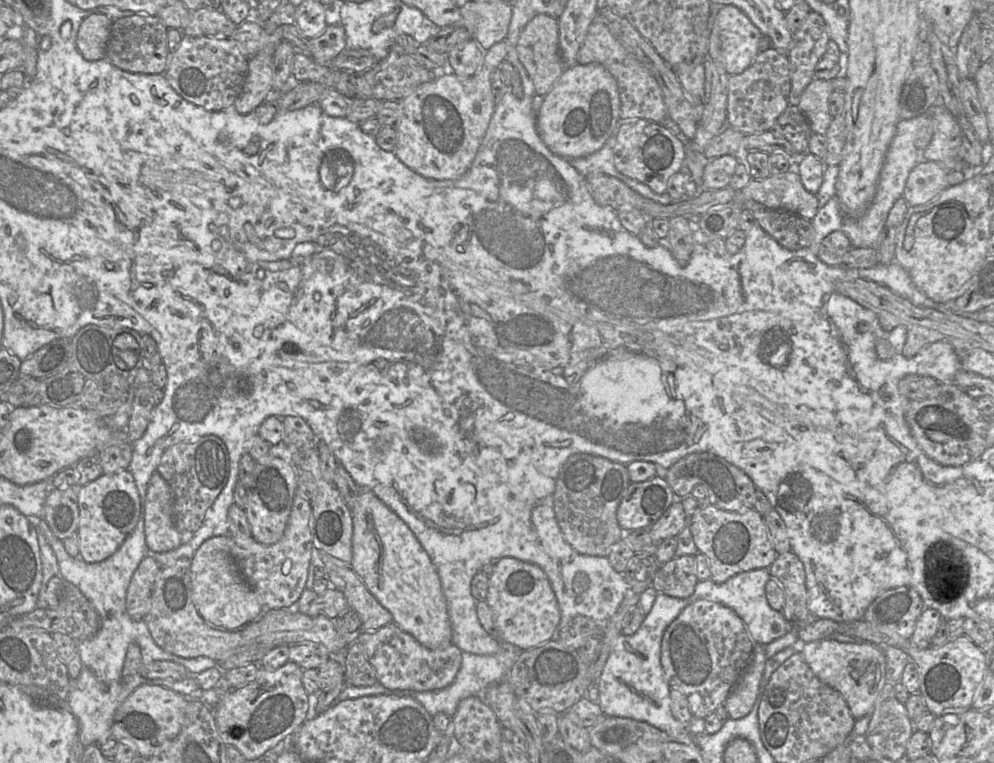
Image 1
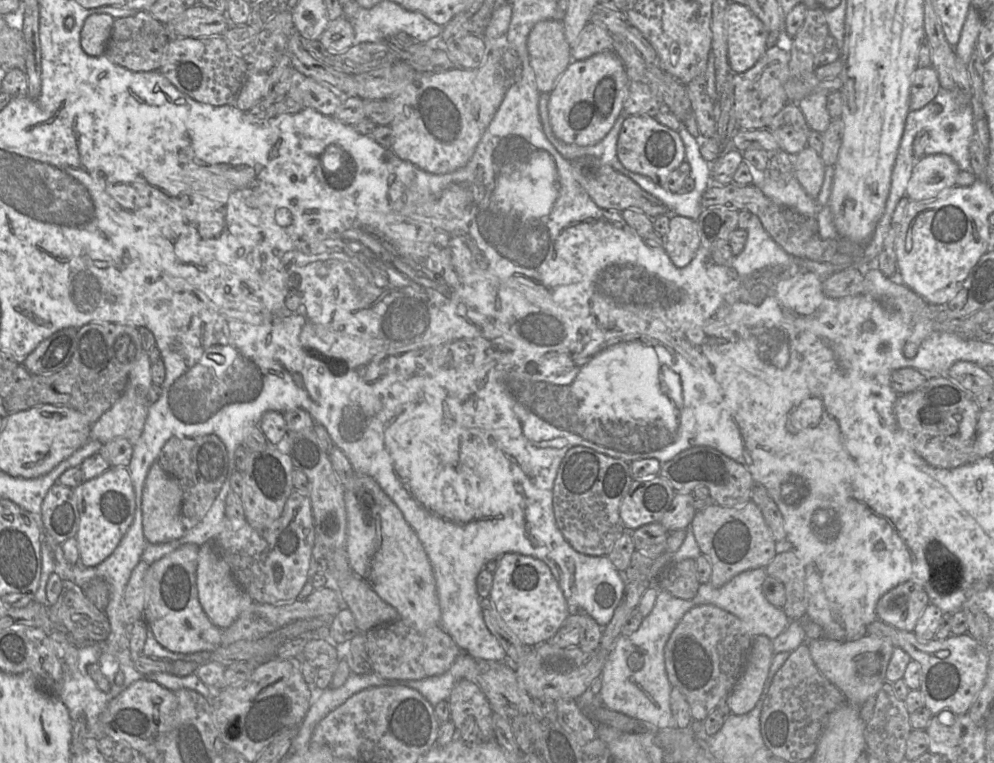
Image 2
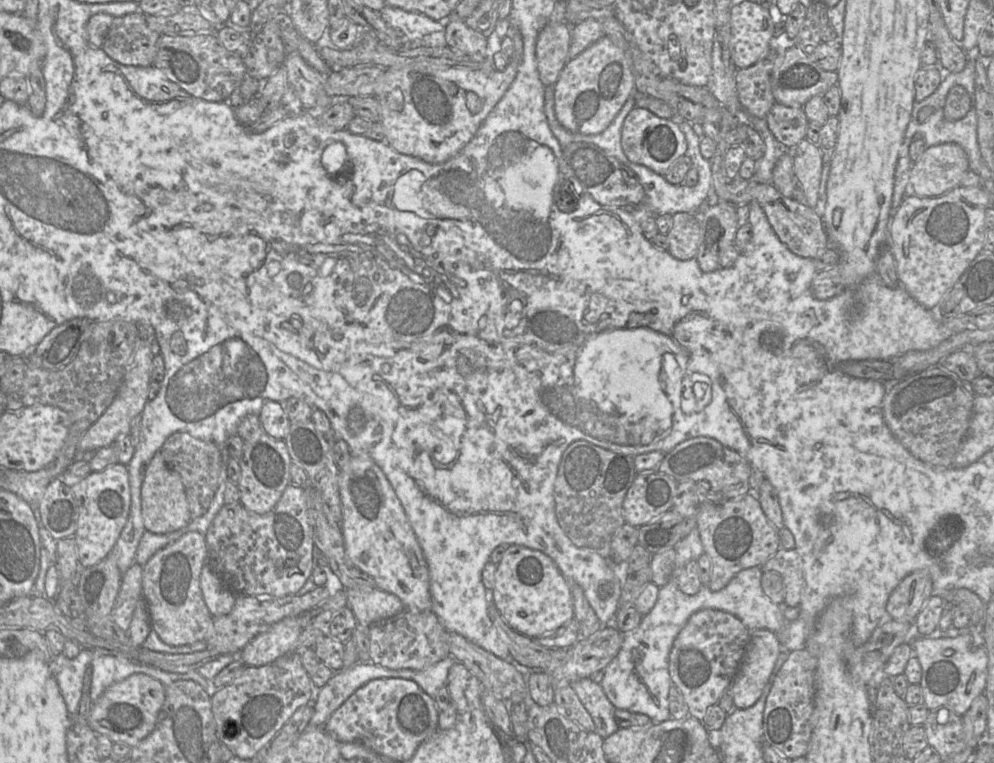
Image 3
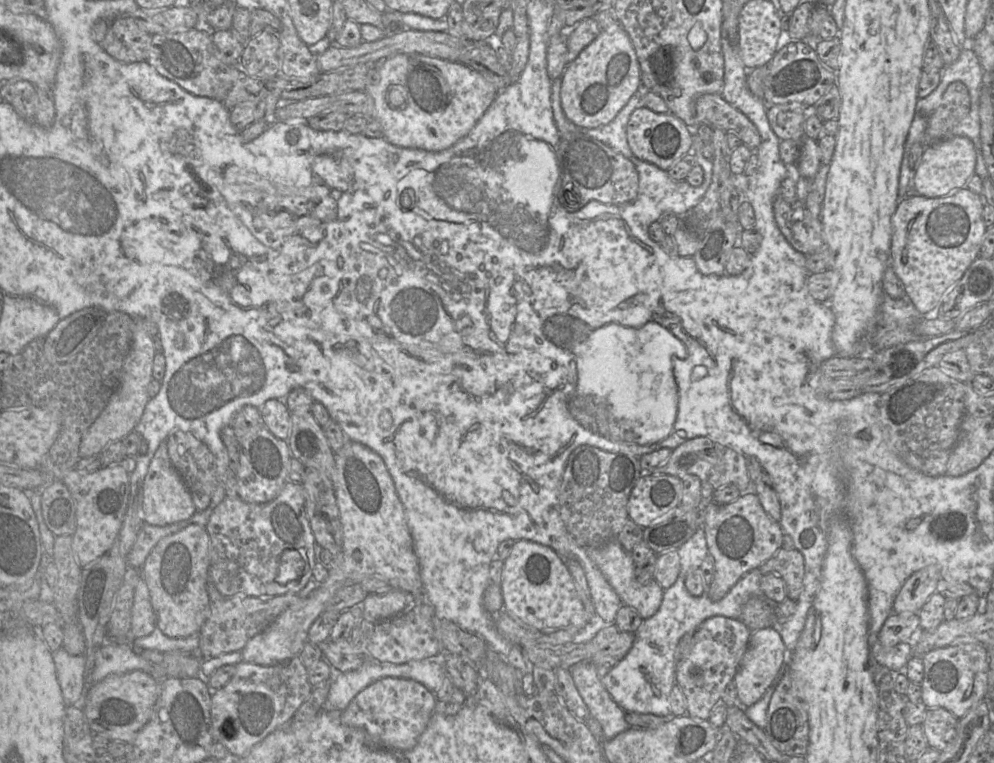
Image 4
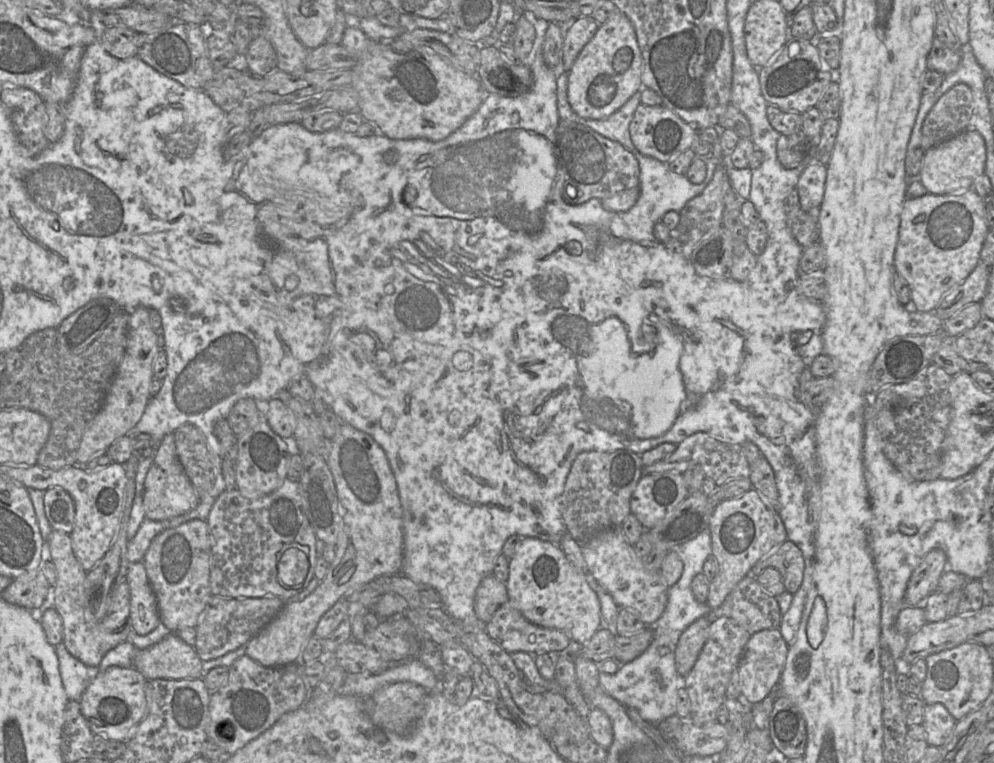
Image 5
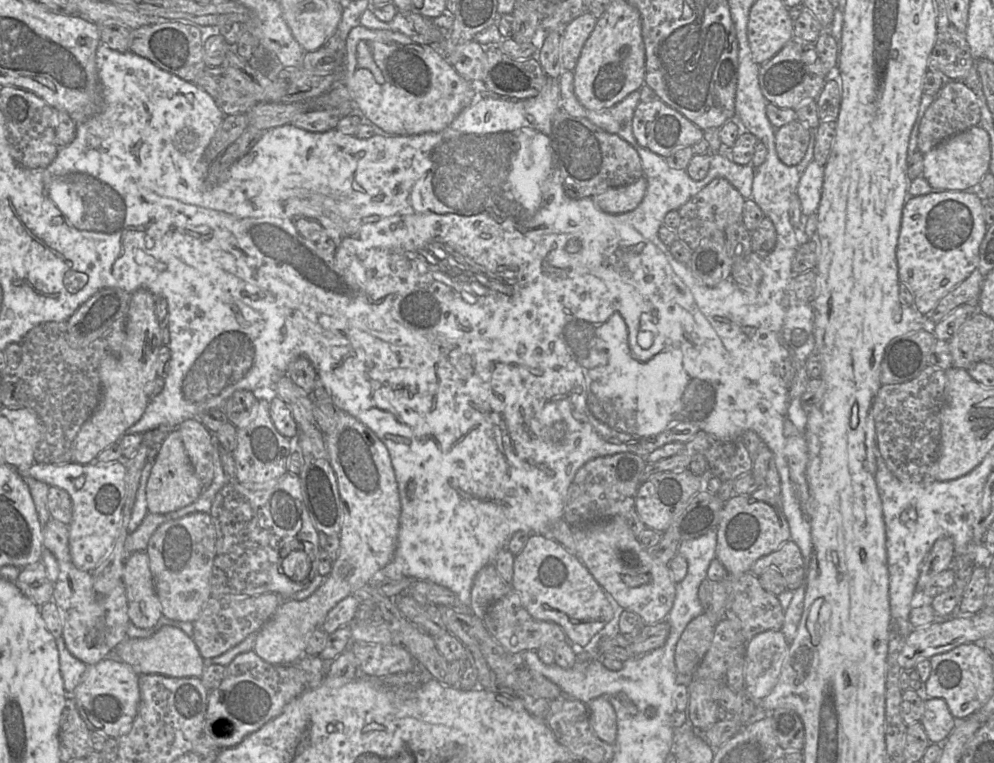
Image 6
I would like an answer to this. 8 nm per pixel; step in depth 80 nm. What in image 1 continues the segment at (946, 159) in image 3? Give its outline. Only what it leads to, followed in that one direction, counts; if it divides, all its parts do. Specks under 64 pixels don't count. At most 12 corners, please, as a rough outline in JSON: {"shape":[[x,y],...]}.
{"shape":[[918,163],[902,198],[909,207],[931,202],[949,187],[947,171]]}

